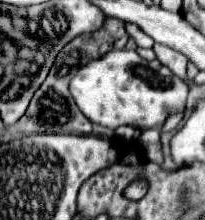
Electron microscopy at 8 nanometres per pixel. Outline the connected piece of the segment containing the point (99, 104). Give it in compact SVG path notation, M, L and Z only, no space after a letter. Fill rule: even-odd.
M111 50L109 54L91 60L85 64L71 80L69 84L71 96L79 110L95 124L101 124L105 128L117 130L119 126L133 126L139 130L149 130L149 128L161 128L165 120L171 114L185 112L187 110L187 94L189 94L189 84L175 76L167 66L163 66L159 60L145 62L135 50Z

